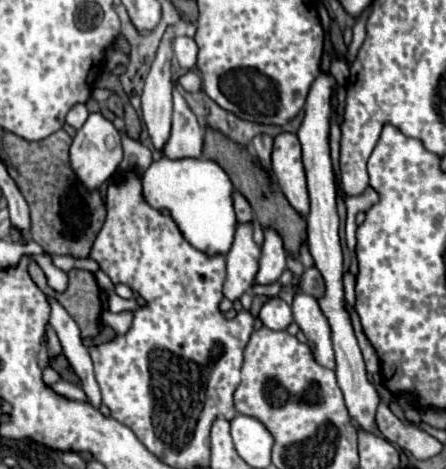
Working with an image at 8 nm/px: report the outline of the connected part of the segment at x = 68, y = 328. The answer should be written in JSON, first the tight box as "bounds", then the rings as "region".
{"bounds":[48,298,100,408],"region":[[[48,298],[52,304],[52,316],[50,316],[50,326],[56,330],[64,356],[70,362],[70,366],[74,368],[74,372],[78,374],[78,378],[82,380],[82,388],[88,396],[88,402],[98,408],[100,406],[100,390],[94,378],[94,370],[92,370],[92,360],[88,354],[88,348],[82,342],[82,334],[78,324],[70,318],[70,314],[52,298]]]}

